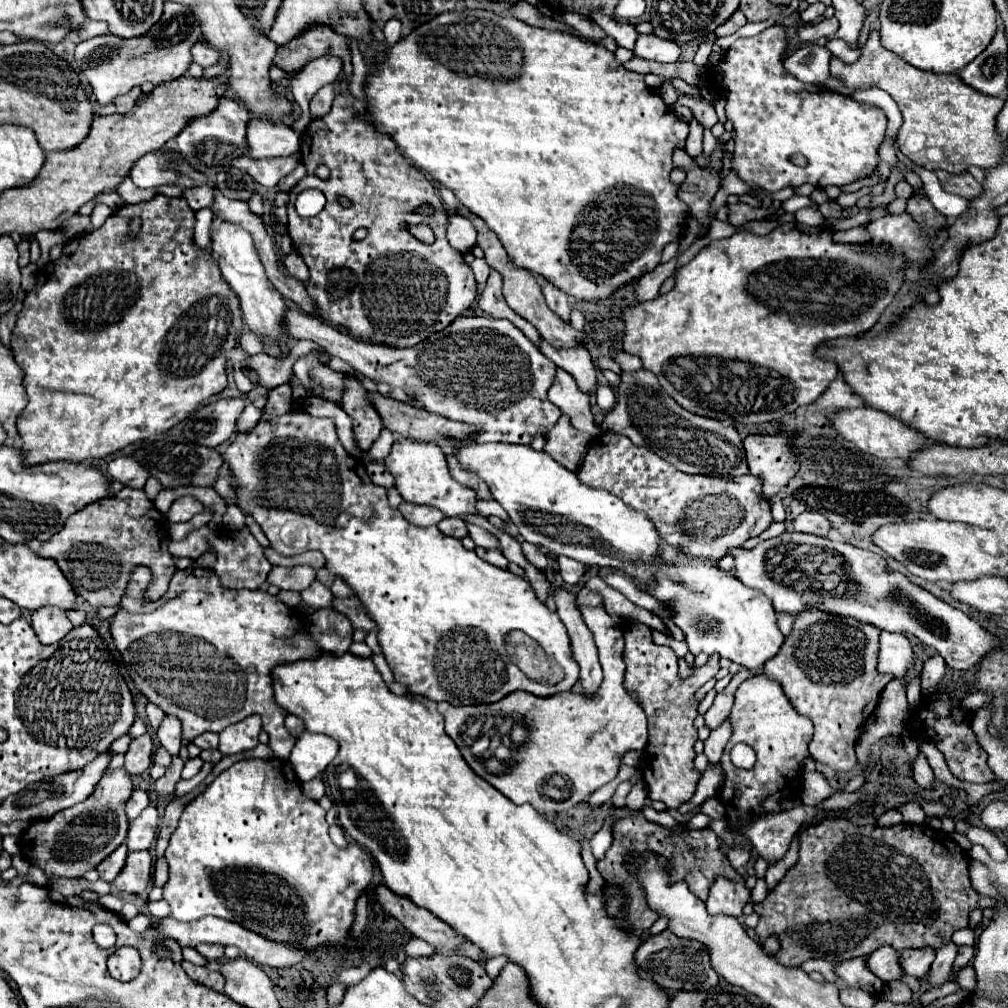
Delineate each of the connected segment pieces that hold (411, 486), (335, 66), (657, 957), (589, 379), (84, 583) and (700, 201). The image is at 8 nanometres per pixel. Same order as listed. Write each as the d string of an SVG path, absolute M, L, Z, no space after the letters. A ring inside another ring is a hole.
M414 439L396 441L392 445L390 455L384 459L384 465L394 475L396 489L402 495L404 501L438 507L446 517L462 517L462 515L468 515L468 513L476 513L474 491L470 487L460 485L458 481L454 481L450 477L446 455L442 453L442 449L436 443L414 441Z
M322 55L318 59L312 59L310 63L306 63L306 67L302 67L300 71L296 71L294 75L288 77L294 101L302 109L299 119L292 124L295 132L302 134L312 120L309 102L314 97L314 93L320 87L334 83L338 79L340 71L342 71L342 61L338 57Z
M662 931L660 935L648 937L636 951L634 955L636 965L664 989L672 991L706 991L714 985L718 985L720 977L718 973L710 967L710 955L706 947L698 941L688 941L688 939L678 939L670 931Z
M542 341L540 351L560 369L566 369L576 379L580 391L588 395L594 393L598 387L598 369L594 367L594 361L586 349L554 349L550 343Z
M124 487L112 497L90 503L70 515L62 531L42 543L38 555L52 557L70 581L74 593L84 597L92 607L116 607L134 565L148 565L152 569L154 579L146 591L148 599L160 599L166 593L172 573L176 571L174 557L168 553L168 543L168 519L152 505L142 489Z
M724 133L718 139L720 147L714 151L714 159L712 159L714 171L712 173L708 169L700 168L691 157L688 157L684 148L676 149L673 153L674 165L686 171L686 181L678 189L678 199L684 201L690 207L690 213L702 223L708 223L708 205L712 197L716 195L716 191L720 189L718 175L720 175L722 165L718 163L718 159L722 157L722 143L728 139L730 139L728 133Z

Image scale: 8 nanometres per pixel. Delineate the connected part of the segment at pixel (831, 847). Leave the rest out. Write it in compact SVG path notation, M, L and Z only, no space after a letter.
M834 817L806 827L800 833L796 865L786 871L764 903L754 905L762 915L756 933L760 941L772 935L772 931L780 937L782 949L776 953L776 959L782 965L796 967L806 959L840 963L854 957L866 957L880 945L890 945L896 951L938 949L952 941L954 931L968 927L968 913L980 901L980 895L970 883L968 857L948 833L912 823L894 827L858 827L844 817Z

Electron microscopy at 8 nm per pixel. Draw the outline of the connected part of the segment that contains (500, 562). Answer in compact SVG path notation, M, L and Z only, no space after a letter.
M476 547L474 551L478 553L480 559L484 559L484 561L488 561L488 563L500 567L500 569L508 569L508 559L502 555L500 549L484 549L484 547Z

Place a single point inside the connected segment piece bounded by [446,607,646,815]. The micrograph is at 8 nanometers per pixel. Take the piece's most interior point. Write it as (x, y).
(577, 741)

